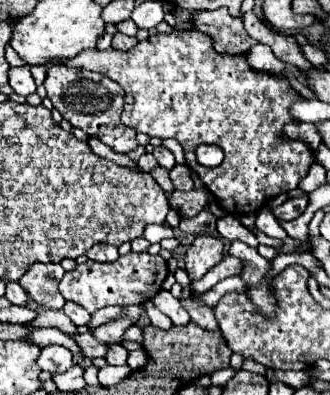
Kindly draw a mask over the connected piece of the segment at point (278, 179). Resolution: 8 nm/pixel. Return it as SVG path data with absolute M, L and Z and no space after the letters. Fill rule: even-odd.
M173 30L171 34L155 34L147 40L139 42L129 52L119 52L115 48L109 50L87 50L75 56L75 60L63 60L65 66L85 68L93 72L101 72L111 80L119 82L125 90L125 110L121 114L123 124L145 132L157 138L175 138L185 152L187 166L199 176L205 188L215 196L215 200L233 216L259 212L271 198L281 192L289 192L297 188L299 180L307 174L313 152L307 144L299 140L283 140L281 130L291 122L289 104L293 98L301 96L291 88L287 78L275 78L267 72L255 72L247 66L243 56L227 56L217 54L213 50L213 42L199 30ZM199 144L217 144L225 152L225 160L217 168L205 168L195 158L195 148Z

